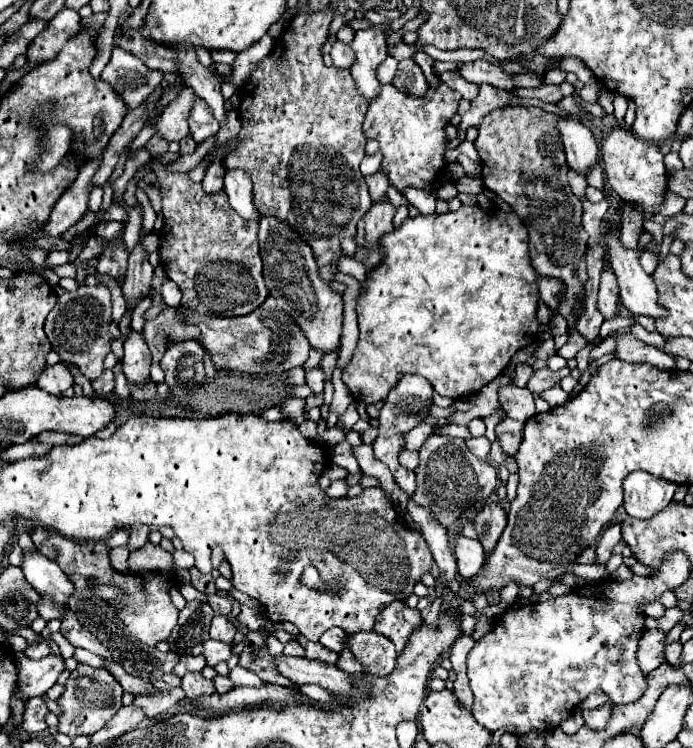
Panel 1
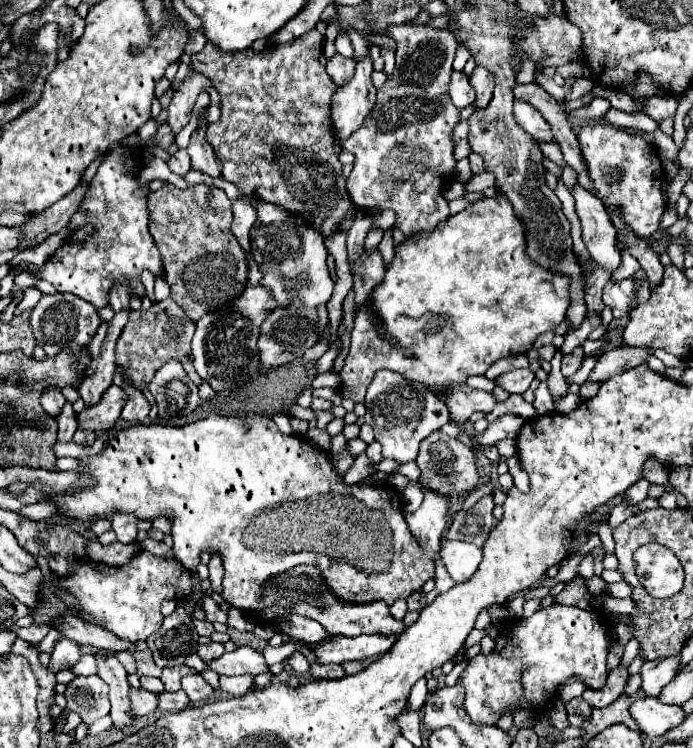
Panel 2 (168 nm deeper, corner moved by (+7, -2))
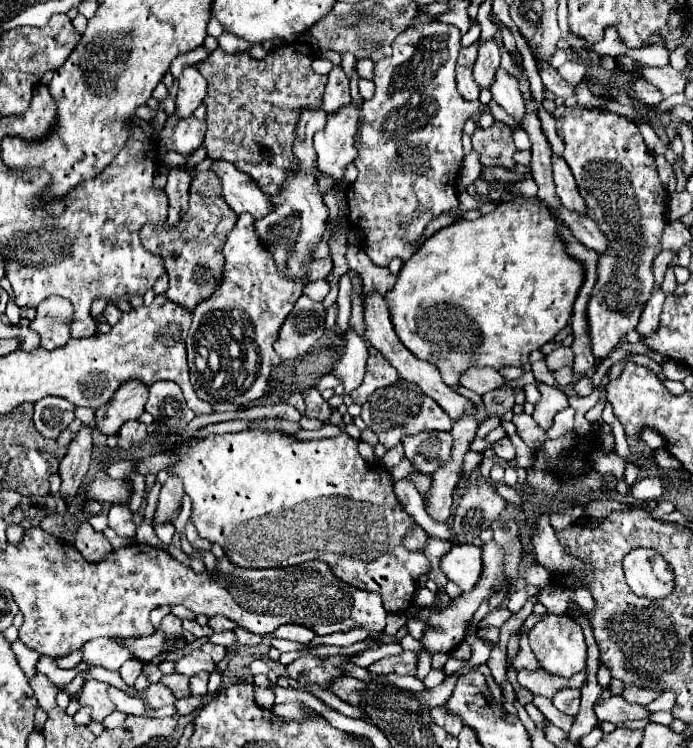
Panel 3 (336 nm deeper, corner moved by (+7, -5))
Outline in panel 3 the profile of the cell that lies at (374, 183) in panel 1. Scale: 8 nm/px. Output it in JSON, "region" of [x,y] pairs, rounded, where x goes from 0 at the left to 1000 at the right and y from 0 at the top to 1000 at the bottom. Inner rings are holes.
{"region":[[[505,436],[496,449],[496,471],[479,489],[479,497],[491,505],[499,527],[505,527],[522,511],[528,479],[531,479],[531,460]]]}

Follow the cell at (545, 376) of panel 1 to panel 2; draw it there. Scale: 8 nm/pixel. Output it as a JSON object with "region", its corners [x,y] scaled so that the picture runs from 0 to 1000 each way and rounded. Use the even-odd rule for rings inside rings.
{"region":[[[742,493],[742,496],[719,501],[713,509],[716,509],[719,517],[733,523],[736,528],[739,525],[750,525],[753,528],[768,512],[768,496],[765,493]]]}

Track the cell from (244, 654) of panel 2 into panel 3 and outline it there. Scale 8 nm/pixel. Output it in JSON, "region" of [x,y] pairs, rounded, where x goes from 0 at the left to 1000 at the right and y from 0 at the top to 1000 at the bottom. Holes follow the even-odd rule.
{"region":[[[280,869],[254,885],[254,898],[268,904],[280,904],[286,898],[306,901],[315,898],[315,890],[306,885],[306,880],[300,880],[300,874],[294,874],[291,869]]]}

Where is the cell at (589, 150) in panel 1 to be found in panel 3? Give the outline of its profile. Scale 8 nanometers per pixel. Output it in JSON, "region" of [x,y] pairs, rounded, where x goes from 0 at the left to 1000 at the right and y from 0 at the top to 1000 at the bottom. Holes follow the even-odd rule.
{"region":[[[719,91],[716,107],[707,115],[707,123],[710,123],[710,134],[719,136],[733,150],[733,155],[739,155],[747,163],[747,168],[753,168],[759,142],[756,142],[753,123],[747,118],[747,107],[742,102],[736,102],[730,94]]]}

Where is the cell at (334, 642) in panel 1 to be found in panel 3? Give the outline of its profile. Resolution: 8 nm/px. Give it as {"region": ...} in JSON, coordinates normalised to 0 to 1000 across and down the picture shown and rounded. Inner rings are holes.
{"region":[[[407,834],[395,842],[398,853],[410,853],[410,856],[421,856],[421,858],[436,858],[444,861],[456,848],[450,848],[447,840],[433,837],[433,834]]]}

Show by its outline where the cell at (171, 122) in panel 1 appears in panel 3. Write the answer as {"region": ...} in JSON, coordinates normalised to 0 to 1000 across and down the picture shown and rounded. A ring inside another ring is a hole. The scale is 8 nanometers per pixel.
{"region":[[[283,88],[266,91],[266,96],[257,104],[260,120],[254,128],[254,155],[274,158],[277,150],[294,136],[294,128],[300,126],[300,110],[291,104]]]}

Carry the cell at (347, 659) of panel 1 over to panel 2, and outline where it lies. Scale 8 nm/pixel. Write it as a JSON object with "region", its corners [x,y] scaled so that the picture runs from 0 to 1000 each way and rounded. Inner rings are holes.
{"region":[[[537,878],[537,881],[525,881],[525,884],[499,884],[499,886],[494,886],[494,892],[496,892],[496,897],[502,900],[502,902],[511,902],[511,900],[517,900],[517,897],[522,897],[525,892],[531,892],[534,886],[540,886],[545,878]]]}

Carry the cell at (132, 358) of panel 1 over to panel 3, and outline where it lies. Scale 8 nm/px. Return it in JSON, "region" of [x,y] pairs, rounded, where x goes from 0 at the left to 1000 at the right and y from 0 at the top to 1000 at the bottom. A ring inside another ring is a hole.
{"region":[[[185,561],[179,564],[179,570],[170,578],[170,596],[176,602],[190,602],[193,596],[208,594],[211,588],[211,567],[199,564],[199,561]]]}

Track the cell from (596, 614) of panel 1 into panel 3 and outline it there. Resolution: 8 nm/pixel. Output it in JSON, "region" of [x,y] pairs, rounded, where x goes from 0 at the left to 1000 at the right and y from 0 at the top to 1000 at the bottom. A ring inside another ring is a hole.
{"region":[[[791,821],[785,829],[779,829],[765,842],[765,866],[773,874],[776,885],[782,885],[782,893],[794,901],[805,904],[825,904],[846,893],[846,858],[840,840],[831,834],[831,829],[820,821]]]}

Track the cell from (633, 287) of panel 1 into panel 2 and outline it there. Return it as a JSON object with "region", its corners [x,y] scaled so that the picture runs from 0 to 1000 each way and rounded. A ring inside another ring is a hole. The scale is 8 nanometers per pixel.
{"region":[[[837,245],[825,250],[825,263],[831,269],[831,287],[837,290],[840,320],[846,322],[846,333],[863,354],[877,362],[889,362],[895,357],[895,336],[886,325],[889,306],[880,298],[874,277],[860,261],[837,250]]]}

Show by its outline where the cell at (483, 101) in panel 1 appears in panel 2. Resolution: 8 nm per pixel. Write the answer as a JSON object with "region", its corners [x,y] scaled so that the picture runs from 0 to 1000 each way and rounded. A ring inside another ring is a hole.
{"region":[[[687,90],[678,100],[678,111],[690,127],[687,143],[701,143],[701,138],[707,138],[707,132],[710,132],[710,122],[713,122],[713,100],[698,90]]]}

